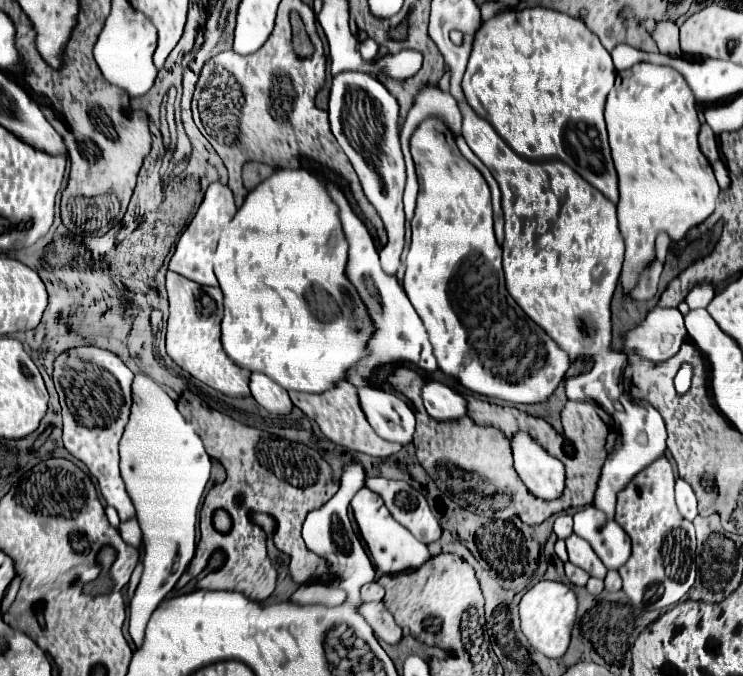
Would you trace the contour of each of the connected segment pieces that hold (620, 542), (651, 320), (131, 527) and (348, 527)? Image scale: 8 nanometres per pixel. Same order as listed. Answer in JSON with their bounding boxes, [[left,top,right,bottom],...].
[[574,505,630,569],[624,307,684,361],[120,519,142,547],[302,463,374,588]]

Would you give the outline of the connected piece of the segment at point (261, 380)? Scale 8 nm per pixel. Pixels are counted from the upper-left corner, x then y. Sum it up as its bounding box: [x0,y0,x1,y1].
[250,373,292,415]

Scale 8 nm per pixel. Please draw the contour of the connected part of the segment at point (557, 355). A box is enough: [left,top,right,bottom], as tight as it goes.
[404,117,572,403]

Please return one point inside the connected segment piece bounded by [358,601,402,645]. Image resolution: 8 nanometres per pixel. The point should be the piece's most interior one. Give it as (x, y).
(375, 613)

